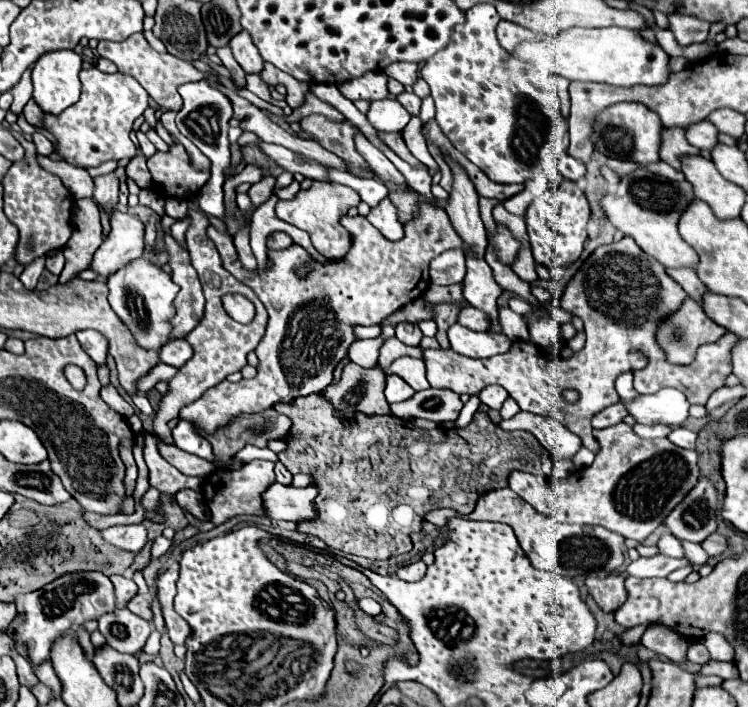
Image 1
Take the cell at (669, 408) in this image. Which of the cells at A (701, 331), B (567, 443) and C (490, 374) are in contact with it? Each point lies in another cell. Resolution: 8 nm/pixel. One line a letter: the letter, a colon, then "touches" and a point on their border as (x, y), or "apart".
A: apart
B: apart
C: touches (669, 387)

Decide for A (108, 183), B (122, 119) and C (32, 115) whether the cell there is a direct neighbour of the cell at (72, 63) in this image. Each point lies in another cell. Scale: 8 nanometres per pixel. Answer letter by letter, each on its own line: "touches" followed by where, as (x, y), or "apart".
A: apart
B: touches (75, 102)
C: touches (38, 106)

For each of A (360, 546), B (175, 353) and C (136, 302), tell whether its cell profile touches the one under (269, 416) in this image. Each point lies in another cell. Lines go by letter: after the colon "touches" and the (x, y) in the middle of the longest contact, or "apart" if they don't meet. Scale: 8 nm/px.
A: touches (287, 417)
B: apart
C: apart

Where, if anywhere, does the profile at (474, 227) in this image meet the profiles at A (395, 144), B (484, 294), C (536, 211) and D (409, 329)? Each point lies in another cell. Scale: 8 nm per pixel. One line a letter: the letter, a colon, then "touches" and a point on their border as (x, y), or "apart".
A: apart
B: touches (475, 257)
C: apart
D: apart

